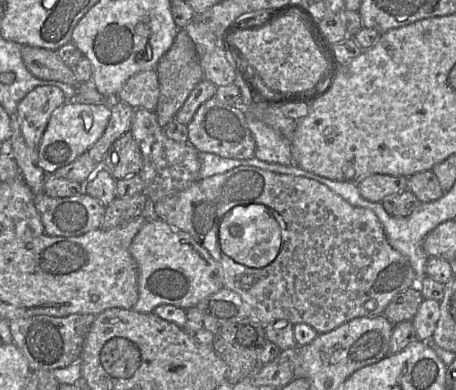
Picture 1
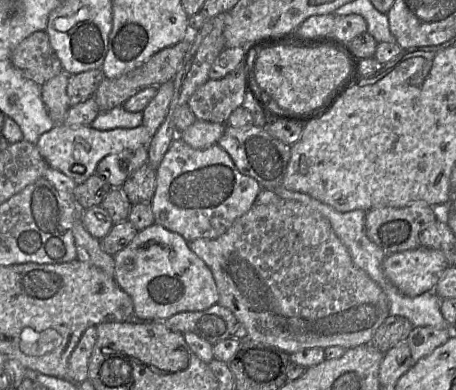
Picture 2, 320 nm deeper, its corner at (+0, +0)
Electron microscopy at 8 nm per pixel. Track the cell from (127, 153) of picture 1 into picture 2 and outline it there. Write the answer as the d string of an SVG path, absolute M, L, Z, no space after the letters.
M148 163L134 171L121 187L131 204L150 203L155 189L156 171Z

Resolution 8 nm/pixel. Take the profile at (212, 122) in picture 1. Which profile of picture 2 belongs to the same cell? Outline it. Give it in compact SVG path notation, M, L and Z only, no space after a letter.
M226 125L225 132L217 144L230 155L242 174L254 178L263 189L273 190L282 185L291 156L291 146L272 137L266 127L253 125L235 128Z

